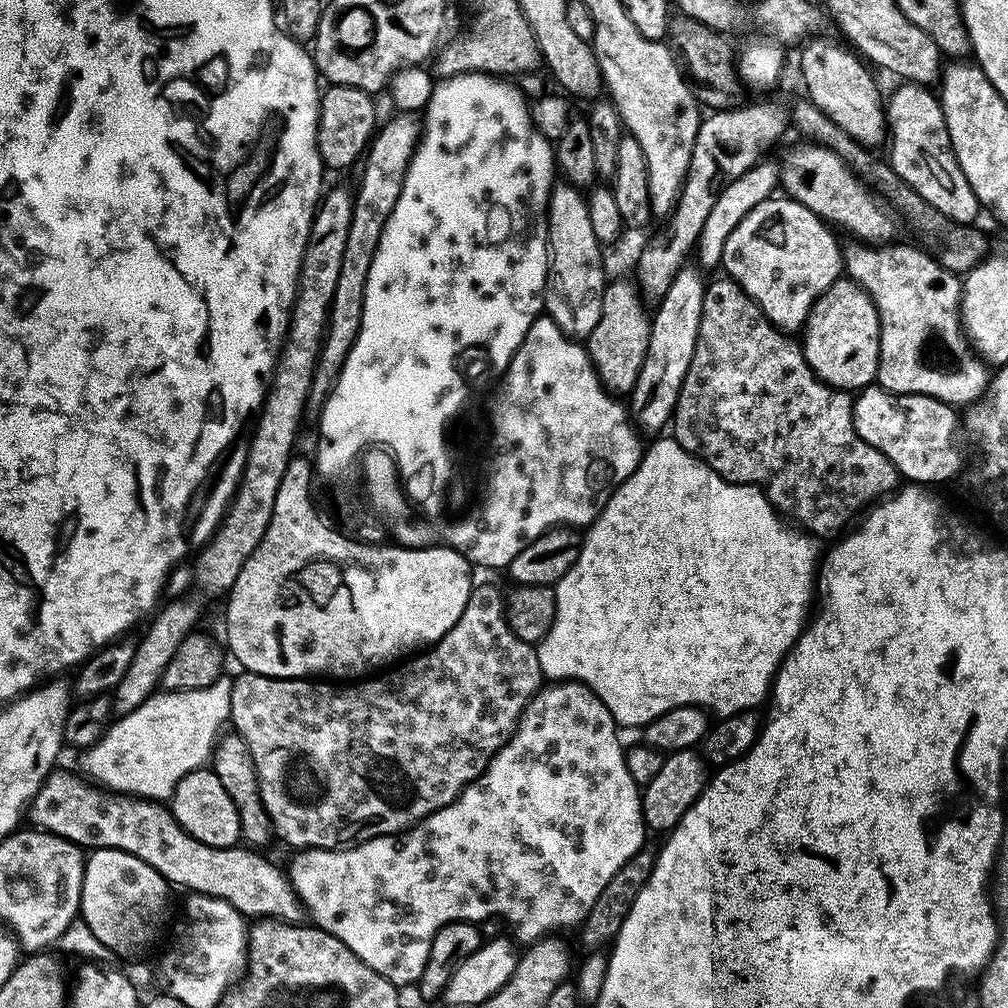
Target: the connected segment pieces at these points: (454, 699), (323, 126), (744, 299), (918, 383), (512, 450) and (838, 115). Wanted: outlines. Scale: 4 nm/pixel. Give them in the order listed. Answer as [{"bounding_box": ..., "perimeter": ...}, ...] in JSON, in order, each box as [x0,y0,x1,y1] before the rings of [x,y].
[{"bounding_box":[231,583,542,850],"perimeter":[[[477,583],[466,602],[466,610],[462,610],[462,618],[458,618],[458,622],[453,628],[441,640],[436,641],[427,650],[413,655],[404,663],[377,675],[375,678],[360,678],[355,682],[313,682],[308,678],[279,680],[277,676],[263,676],[247,670],[241,671],[239,673],[241,676],[232,680],[231,727],[236,727],[233,728],[235,735],[243,738],[254,758],[262,802],[268,813],[275,813],[276,808],[284,808],[288,804],[288,824],[282,825],[281,828],[279,825],[278,836],[279,839],[281,836],[286,843],[293,844],[293,849],[326,848],[336,850],[341,846],[352,846],[357,842],[373,840],[375,836],[395,836],[401,832],[407,832],[421,820],[425,820],[427,816],[437,812],[439,808],[444,808],[450,802],[454,802],[467,784],[478,779],[488,769],[488,764],[492,761],[496,751],[516,731],[524,707],[532,701],[533,696],[542,687],[542,673],[536,657],[536,648],[522,638],[518,638],[518,634],[514,634],[506,615],[505,597],[502,592],[500,596],[499,590],[492,584]]]},{"bounding_box":[316,84,378,169],"perimeter":[[[334,84],[323,89],[316,141],[325,169],[348,168],[356,159],[356,163],[361,159],[378,124],[373,100],[375,99],[369,93],[345,84]]]},{"bounding_box":[670,278,898,537],"perimeter":[[[731,278],[723,279],[716,280],[713,284],[711,281],[704,289],[702,318],[700,319],[694,358],[690,362],[690,370],[686,374],[684,385],[678,394],[676,410],[670,421],[670,428],[676,431],[673,432],[674,439],[684,447],[684,451],[692,453],[697,460],[703,460],[713,472],[718,473],[728,484],[743,484],[761,489],[781,517],[787,518],[789,516],[790,519],[797,520],[802,527],[809,528],[809,530],[804,530],[811,533],[813,537],[832,536],[859,508],[865,507],[864,509],[867,509],[869,507],[867,504],[871,500],[876,502],[887,497],[897,487],[898,473],[894,465],[884,455],[857,437],[853,420],[853,401],[851,399],[846,400],[842,397],[845,395],[821,382],[816,373],[808,367],[808,361],[804,359],[801,345],[799,343],[791,344],[788,341],[791,339],[787,335],[773,327],[764,317],[760,308]]]},{"bounding_box":[843,242,989,406],"perimeter":[[[860,242],[843,249],[847,275],[857,281],[872,297],[880,313],[880,365],[876,380],[889,393],[891,388],[920,388],[918,395],[932,396],[949,406],[968,404],[976,392],[989,387],[989,365],[978,355],[962,327],[962,280],[957,273],[944,267],[939,259],[927,256],[916,248],[875,248]]]},{"bounding_box":[470,314,642,569],"perimeter":[[[547,314],[536,317],[522,346],[513,354],[510,378],[502,385],[502,396],[503,392],[498,418],[490,424],[500,443],[500,456],[492,486],[493,497],[488,502],[488,530],[478,541],[471,541],[470,556],[484,568],[507,569],[523,553],[520,551],[534,543],[547,528],[555,524],[591,526],[608,505],[613,492],[640,468],[642,444],[640,448],[629,409],[624,409],[615,400],[617,397],[606,391],[588,357],[587,347],[563,332]]]},{"bounding_box":[800,40,886,141],"perimeter":[[[811,40],[807,41],[809,44],[800,52],[800,76],[808,87],[807,99],[821,108],[855,140],[883,141],[886,136],[886,104],[882,98],[880,101],[876,80],[868,73],[869,65],[843,43],[840,45],[832,40]]]}]

